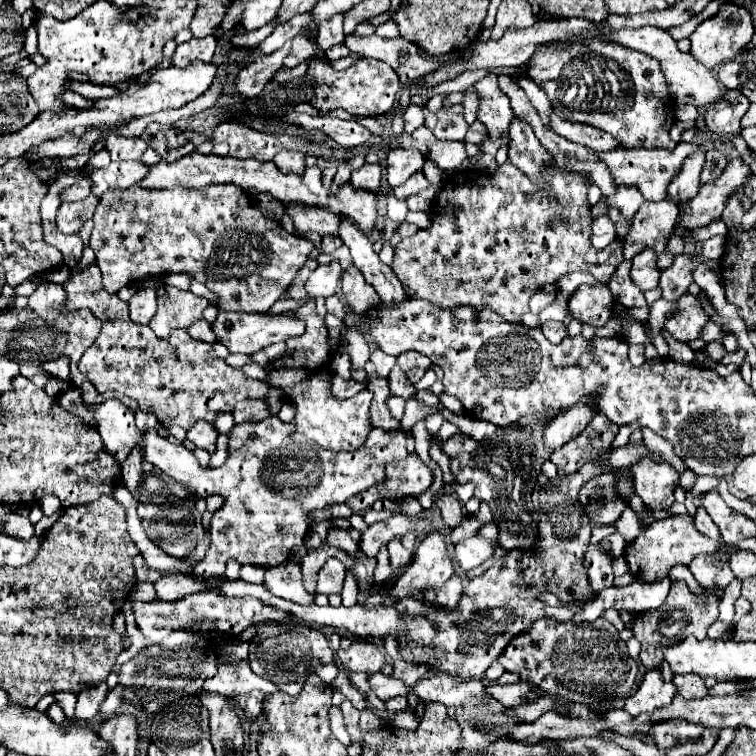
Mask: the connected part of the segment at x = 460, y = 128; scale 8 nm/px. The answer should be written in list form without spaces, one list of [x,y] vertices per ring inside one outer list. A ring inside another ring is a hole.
[[[462,105],[440,109],[438,113],[426,111],[426,123],[438,140],[464,141],[468,123],[462,117]]]

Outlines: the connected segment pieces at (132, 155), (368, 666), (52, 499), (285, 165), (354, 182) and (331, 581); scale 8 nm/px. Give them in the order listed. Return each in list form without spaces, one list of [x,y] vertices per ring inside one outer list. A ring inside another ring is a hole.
[[[110,135],[106,137],[106,151],[110,153],[110,159],[112,161],[118,161],[118,159],[138,159],[146,149],[148,145],[140,139],[126,139],[126,137],[116,137],[116,135]]]
[[[366,641],[352,643],[348,649],[338,651],[340,663],[348,671],[364,671],[364,673],[376,673],[384,665],[384,653]]]
[[[44,495],[44,497],[38,501],[38,505],[40,505],[40,509],[44,511],[44,515],[54,515],[54,513],[62,507],[62,503],[60,503],[60,499],[58,499],[56,495]]]
[[[294,151],[278,153],[278,157],[274,157],[274,163],[282,173],[302,175],[306,171],[306,161],[304,161],[302,153],[294,153]]]
[[[364,163],[358,171],[352,171],[350,177],[350,185],[354,189],[362,189],[362,191],[372,191],[378,193],[382,187],[382,167],[376,163]]]
[[[330,559],[326,567],[323,567],[318,573],[316,592],[328,596],[332,593],[340,593],[344,577],[346,577],[346,571],[342,569],[342,563]]]

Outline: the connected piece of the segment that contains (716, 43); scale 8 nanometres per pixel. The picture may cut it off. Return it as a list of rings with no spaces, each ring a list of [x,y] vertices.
[[[726,5],[726,9],[722,9],[722,13],[718,13],[718,17],[710,17],[708,21],[702,21],[696,27],[696,31],[690,35],[690,43],[692,43],[690,53],[706,69],[712,69],[718,63],[730,61],[730,59],[734,59],[734,55],[742,53],[744,47],[750,43],[752,35],[754,35],[754,27],[752,27],[750,13],[746,13],[746,9],[742,9],[738,5]]]

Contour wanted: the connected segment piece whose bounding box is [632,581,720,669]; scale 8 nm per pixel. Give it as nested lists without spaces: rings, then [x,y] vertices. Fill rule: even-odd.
[[[674,581],[670,597],[666,601],[666,605],[662,609],[666,609],[666,619],[658,619],[658,611],[650,611],[644,613],[640,619],[634,621],[634,637],[640,639],[642,643],[641,652],[638,660],[648,669],[659,669],[664,660],[663,654],[660,654],[660,647],[666,645],[674,645],[678,641],[684,641],[684,633],[706,633],[706,629],[718,619],[718,595],[712,591],[704,591],[704,599],[700,595],[690,593],[690,589],[686,585],[682,585],[680,581]],[[646,637],[656,637],[656,639],[646,639]]]

